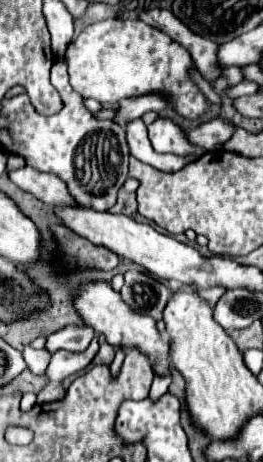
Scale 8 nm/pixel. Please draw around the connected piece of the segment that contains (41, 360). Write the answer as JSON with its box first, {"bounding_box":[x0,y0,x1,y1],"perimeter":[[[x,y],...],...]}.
{"bounding_box":[23,346,51,376],"perimeter":[[[27,346],[23,350],[23,357],[28,365],[27,368],[31,370],[31,374],[43,376],[45,368],[49,366],[51,352],[47,352],[47,350],[35,350],[35,348]]]}

